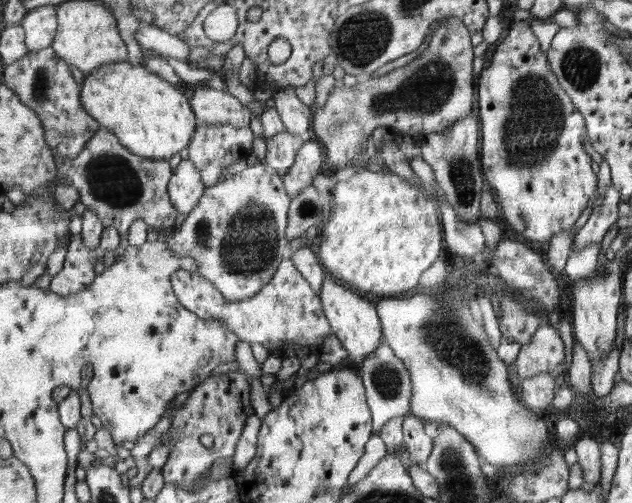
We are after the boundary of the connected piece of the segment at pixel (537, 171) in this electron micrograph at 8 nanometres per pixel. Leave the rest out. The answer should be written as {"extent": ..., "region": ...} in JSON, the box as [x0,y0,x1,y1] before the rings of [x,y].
{"extent":[477,21,595,243],"region":[[[529,21],[514,22],[511,25],[507,35],[496,47],[492,55],[490,66],[482,70],[479,78],[479,101],[477,102],[479,109],[479,117],[481,117],[481,129],[483,129],[483,146],[480,153],[483,153],[482,168],[484,175],[487,177],[487,184],[495,192],[495,200],[497,202],[497,212],[499,214],[500,224],[508,232],[517,232],[523,239],[535,241],[535,243],[543,243],[549,241],[553,235],[568,231],[569,227],[577,221],[579,213],[585,209],[589,195],[593,194],[595,186],[595,175],[593,171],[589,171],[589,155],[585,155],[583,145],[581,145],[581,133],[583,133],[583,119],[581,113],[575,109],[570,97],[567,97],[566,91],[559,85],[559,81],[555,79],[554,73],[551,73],[551,67],[547,63],[546,53],[539,49],[537,39],[529,29]]]}

